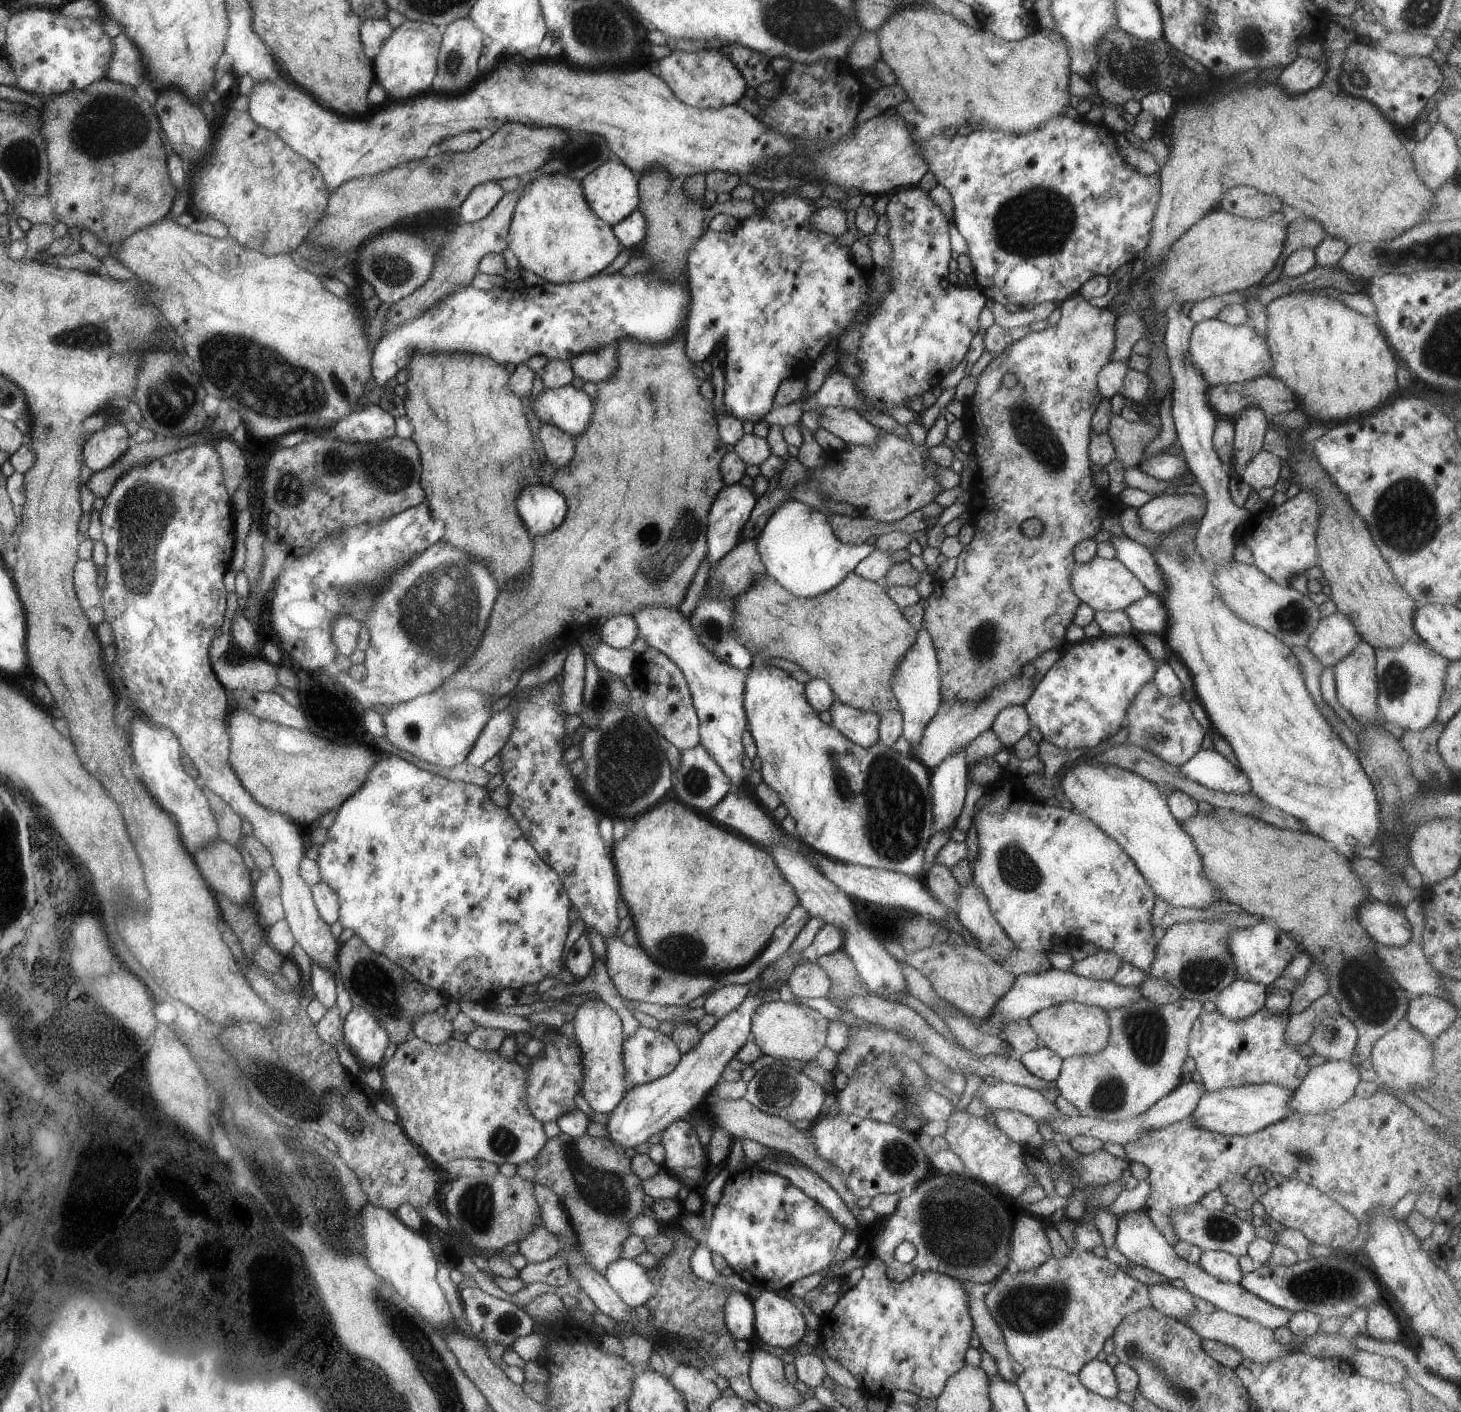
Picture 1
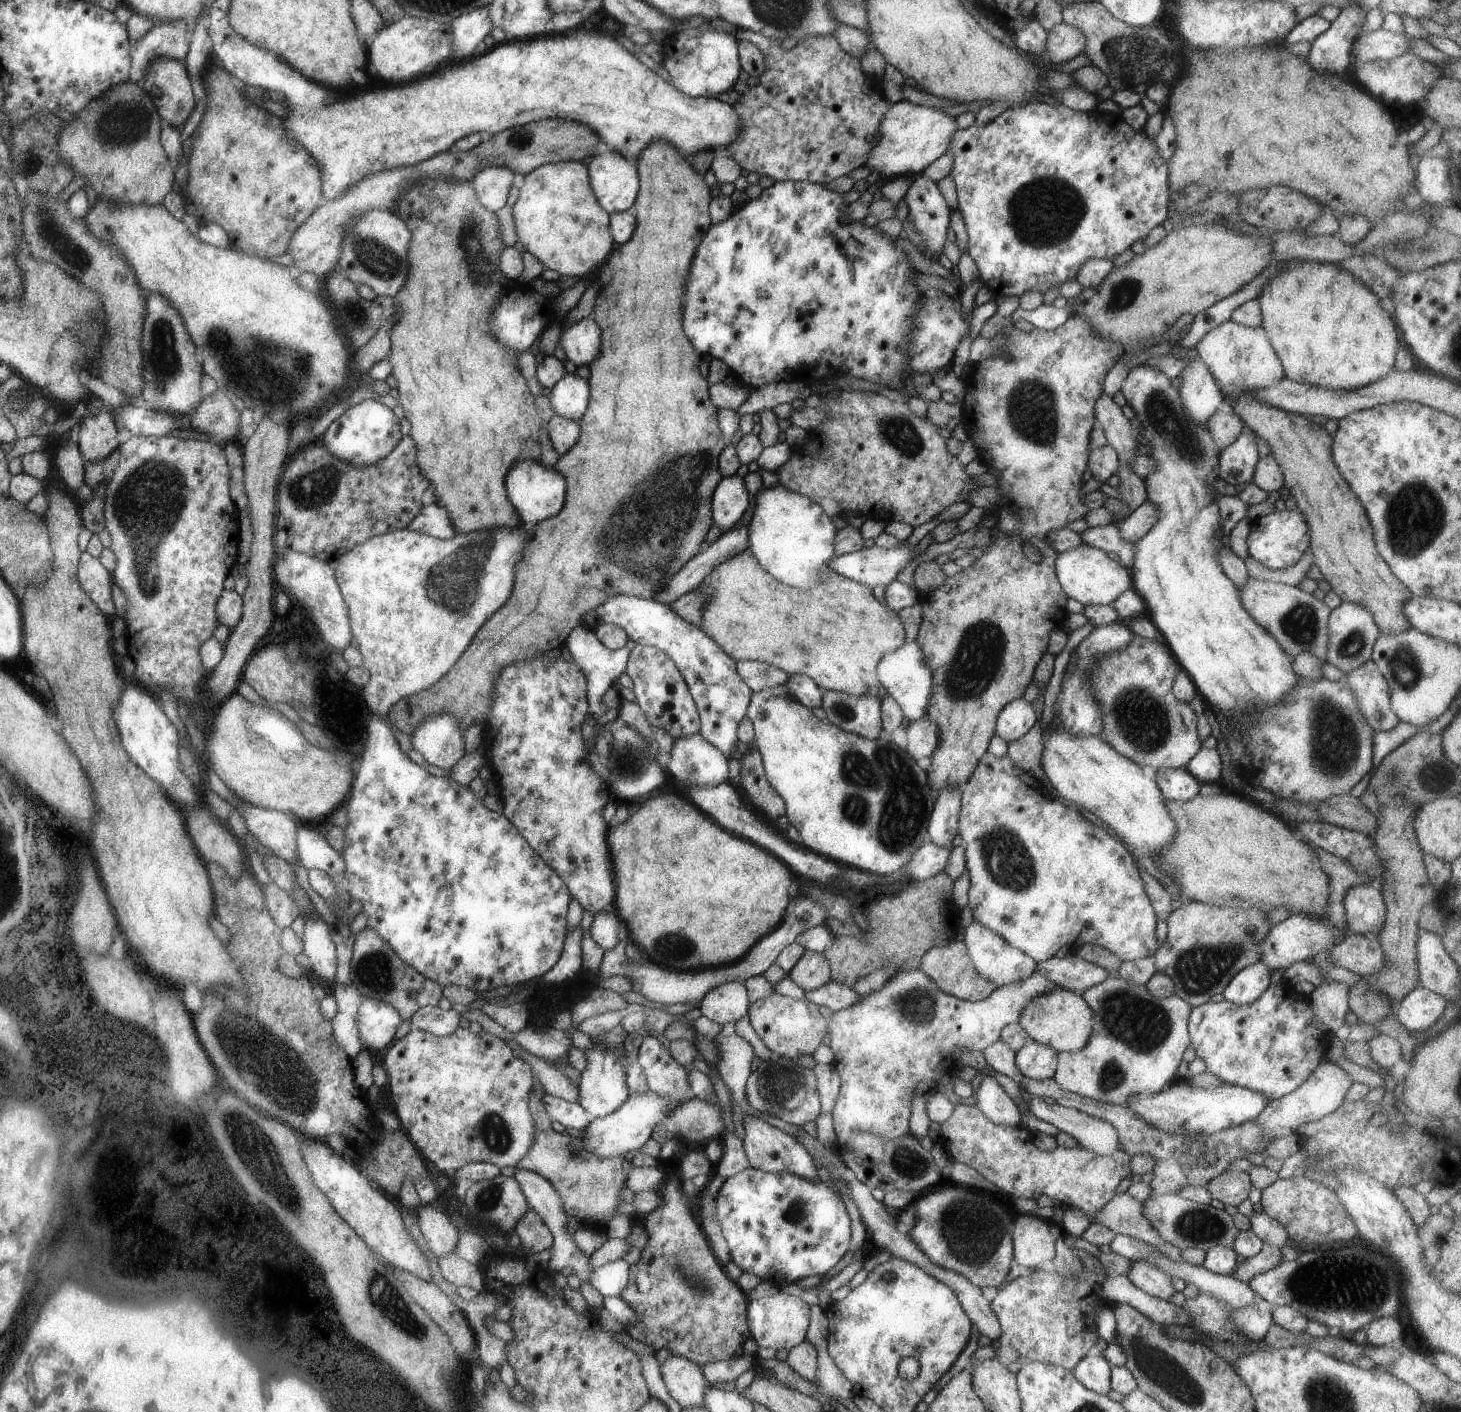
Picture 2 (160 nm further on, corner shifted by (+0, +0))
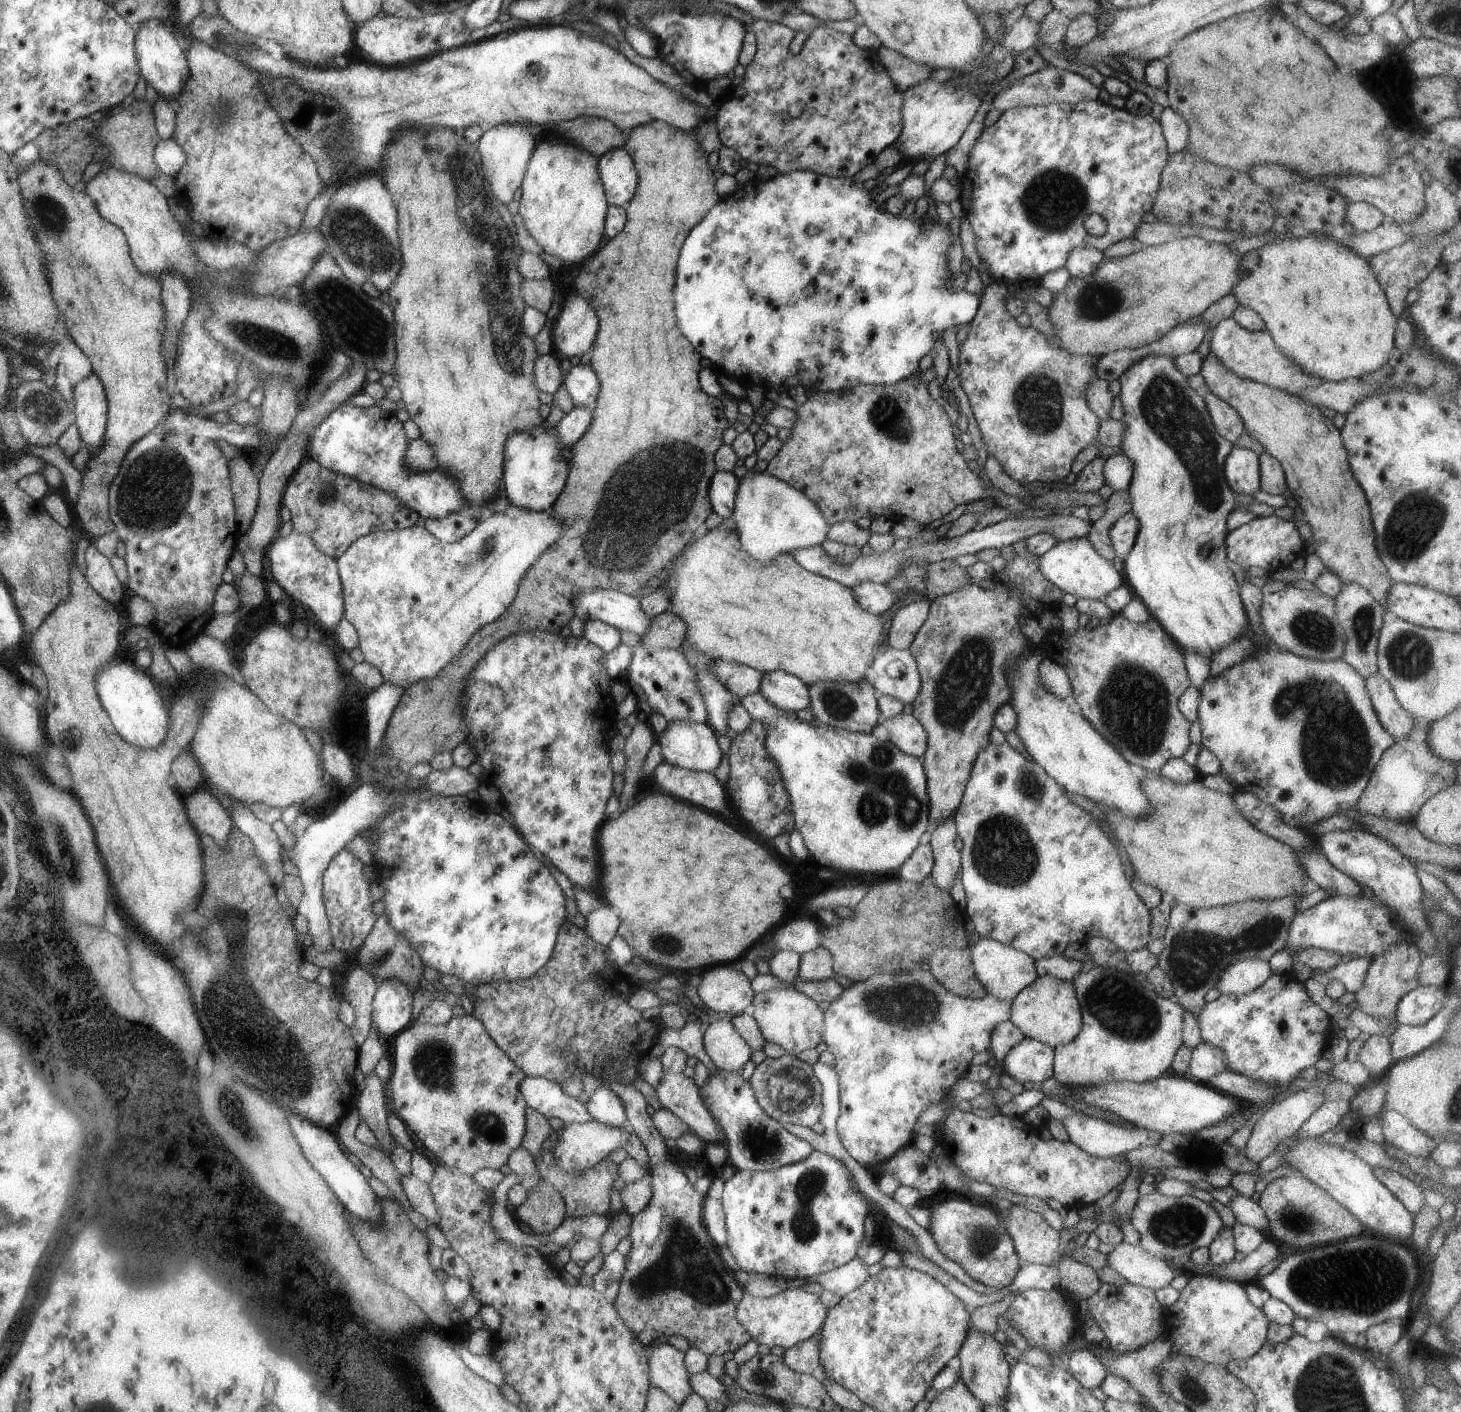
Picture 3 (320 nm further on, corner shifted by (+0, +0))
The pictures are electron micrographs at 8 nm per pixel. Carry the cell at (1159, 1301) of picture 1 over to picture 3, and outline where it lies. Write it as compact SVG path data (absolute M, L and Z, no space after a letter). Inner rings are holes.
M1124 1242L1107 1254L1107 1264L1130 1284L1153 1291L1167 1287L1178 1276L1165 1259L1146 1252L1140 1245Z

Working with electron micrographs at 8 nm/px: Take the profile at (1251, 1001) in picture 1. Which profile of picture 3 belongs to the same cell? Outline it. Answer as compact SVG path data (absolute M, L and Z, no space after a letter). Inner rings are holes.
M1242 959L1223 970L1216 985L1221 994L1243 995L1262 986L1272 973L1270 963L1266 959Z

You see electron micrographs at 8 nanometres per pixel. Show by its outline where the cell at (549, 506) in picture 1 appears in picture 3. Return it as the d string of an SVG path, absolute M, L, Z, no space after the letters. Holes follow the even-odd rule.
M546 423L535 426L535 429L516 431L507 438L505 448L505 460L503 466L503 486L502 490L507 499L515 507L528 510L543 511L550 509L562 496L562 488L566 488L566 476L569 476L568 470L571 470L570 462L564 460L564 450L561 445L559 434L556 427L549 428Z

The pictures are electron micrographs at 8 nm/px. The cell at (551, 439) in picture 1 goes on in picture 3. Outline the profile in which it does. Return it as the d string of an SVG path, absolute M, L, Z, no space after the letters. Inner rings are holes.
M575 406L558 422L556 428L564 450L569 450L575 442L584 436L591 425L592 417L593 409Z

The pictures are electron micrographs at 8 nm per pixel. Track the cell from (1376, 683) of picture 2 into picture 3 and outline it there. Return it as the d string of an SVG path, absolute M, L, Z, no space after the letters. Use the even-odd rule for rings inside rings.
M1379 672L1365 680L1366 690L1371 698L1381 725L1397 741L1410 738L1416 726L1415 718L1398 702L1394 688Z

